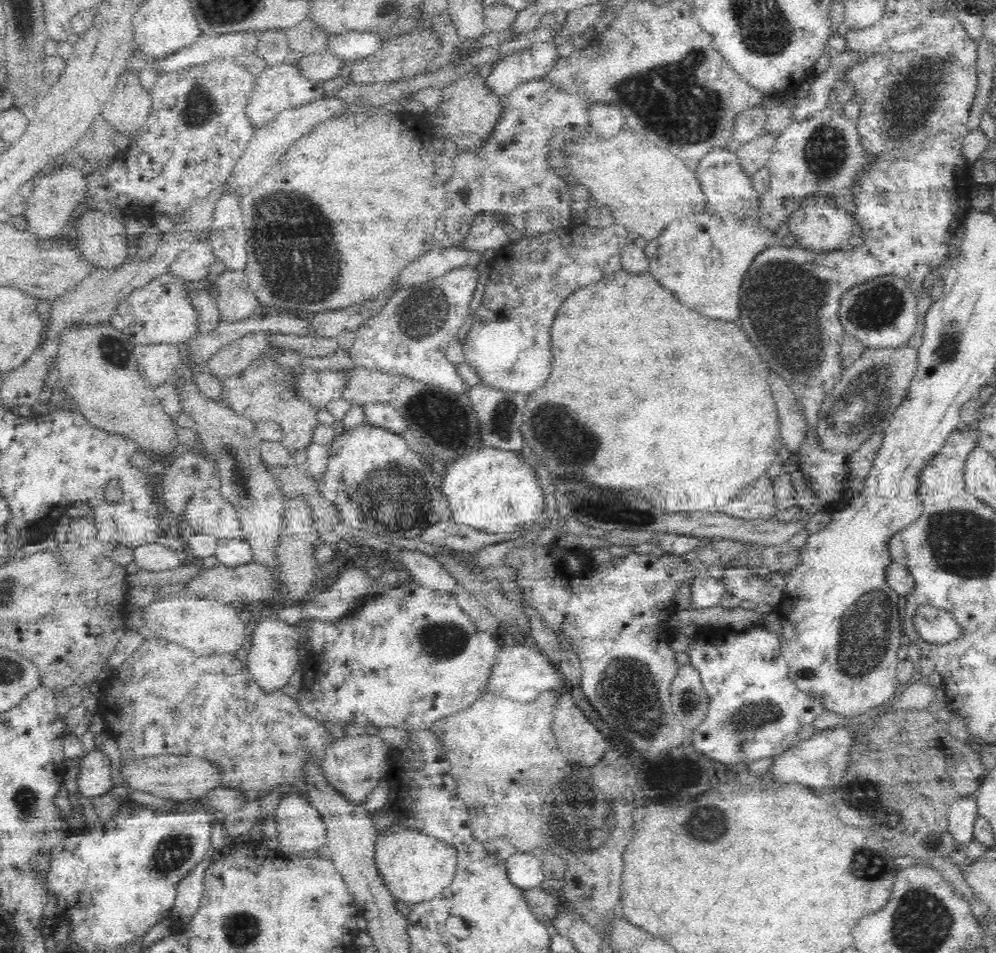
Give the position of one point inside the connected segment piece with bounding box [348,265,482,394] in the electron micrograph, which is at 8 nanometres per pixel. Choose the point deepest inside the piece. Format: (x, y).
(409, 336)

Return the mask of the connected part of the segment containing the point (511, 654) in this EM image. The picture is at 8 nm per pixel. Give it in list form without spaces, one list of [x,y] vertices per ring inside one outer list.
[[[514,639],[498,652],[496,664],[492,666],[491,681],[488,691],[496,690],[496,694],[516,698],[516,700],[534,700],[543,693],[563,692],[566,679],[558,669],[552,658],[546,657],[538,650],[534,650],[529,643],[522,643],[522,639]]]

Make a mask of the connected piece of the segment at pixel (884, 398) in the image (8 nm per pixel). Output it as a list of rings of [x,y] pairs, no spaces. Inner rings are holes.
[[[918,348],[865,349],[862,356],[847,369],[820,405],[817,441],[824,452],[851,454],[872,434],[880,434],[891,422],[895,410],[905,399],[917,369]]]

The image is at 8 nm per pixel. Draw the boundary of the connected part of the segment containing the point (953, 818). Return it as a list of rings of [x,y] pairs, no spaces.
[[[958,796],[947,810],[948,831],[955,841],[967,844],[974,839],[974,822],[980,815],[975,796]]]

